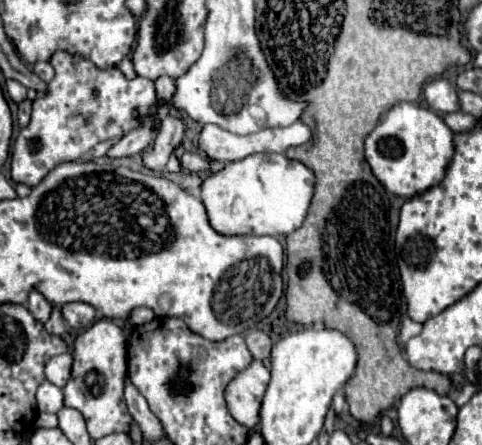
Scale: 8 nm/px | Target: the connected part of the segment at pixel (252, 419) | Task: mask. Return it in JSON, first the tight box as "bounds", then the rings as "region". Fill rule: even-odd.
{"bounds":[224,360,270,428],"region":[[[252,360],[252,364],[244,368],[244,372],[238,372],[228,382],[224,398],[228,404],[228,412],[236,422],[248,428],[254,428],[258,424],[258,412],[268,382],[270,370],[260,360]]]}

